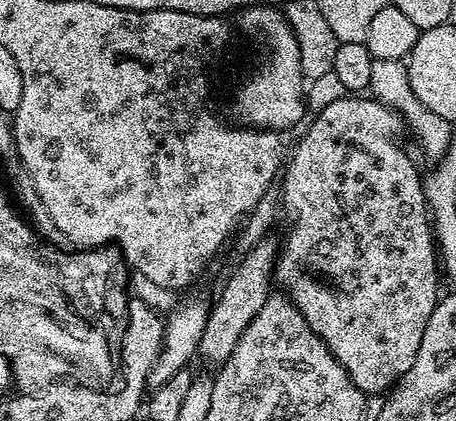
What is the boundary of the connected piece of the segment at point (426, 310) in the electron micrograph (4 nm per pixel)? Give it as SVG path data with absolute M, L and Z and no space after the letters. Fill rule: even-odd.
M341 95L329 101L317 113L313 122L308 122L309 130L301 137L301 142L293 151L293 158L288 158L280 178L281 203L283 217L289 220L289 234L285 237L285 246L281 245L276 258L275 281L283 290L293 306L303 315L303 319L327 343L331 355L339 359L339 363L347 371L347 375L355 387L366 395L385 395L396 385L407 371L411 371L411 363L415 363L415 355L419 355L419 343L423 343L423 331L427 331L427 319L431 319L431 311L435 311L439 300L437 293L437 269L439 273L439 250L435 244L435 234L431 224L431 214L425 199L425 186L422 174L417 174L411 158L405 154L403 146L397 142L397 136L403 133L403 118L391 107L387 107L380 99L373 101L369 95Z

